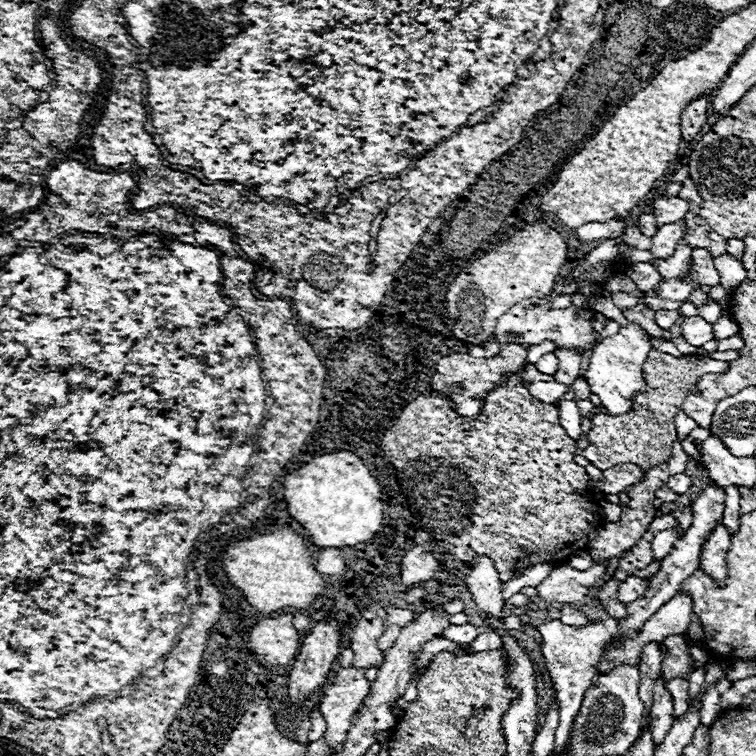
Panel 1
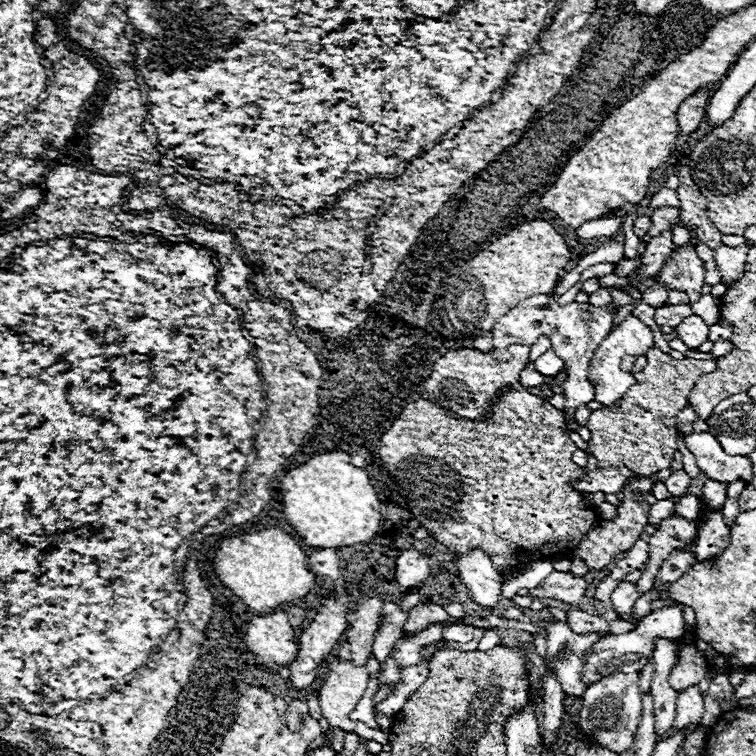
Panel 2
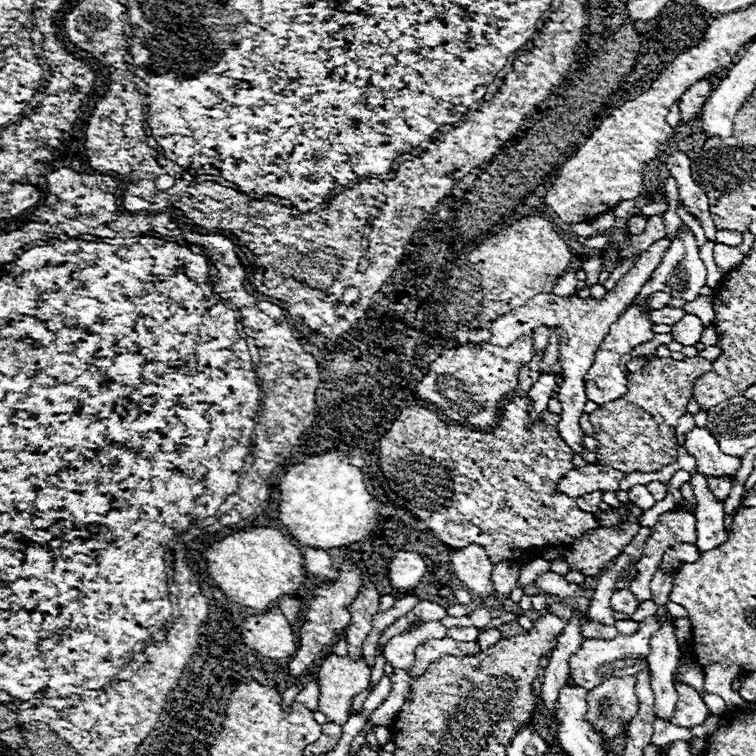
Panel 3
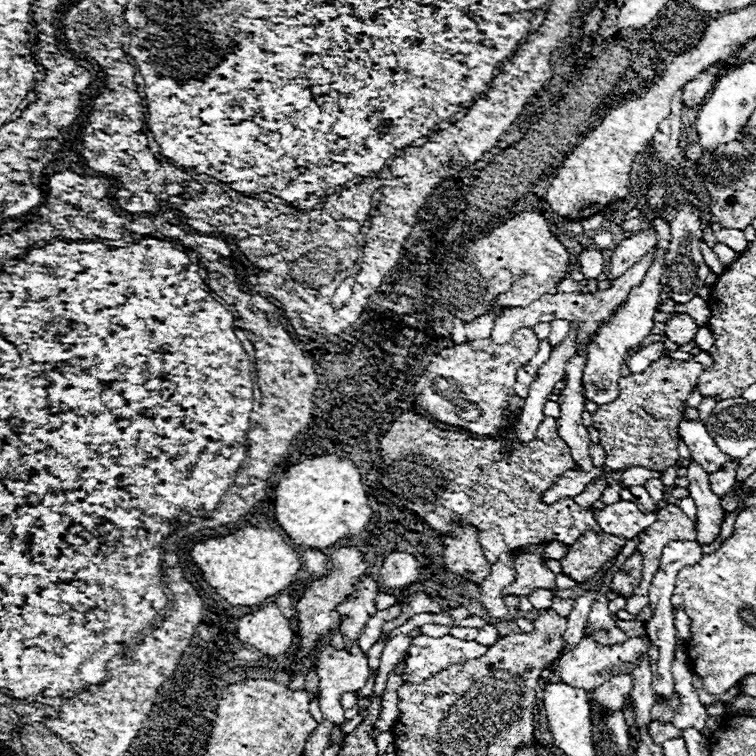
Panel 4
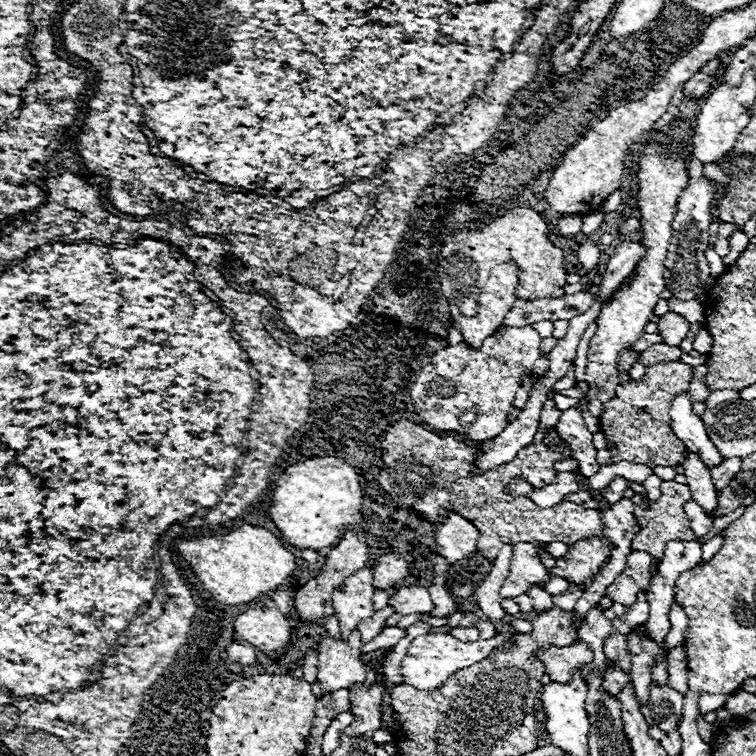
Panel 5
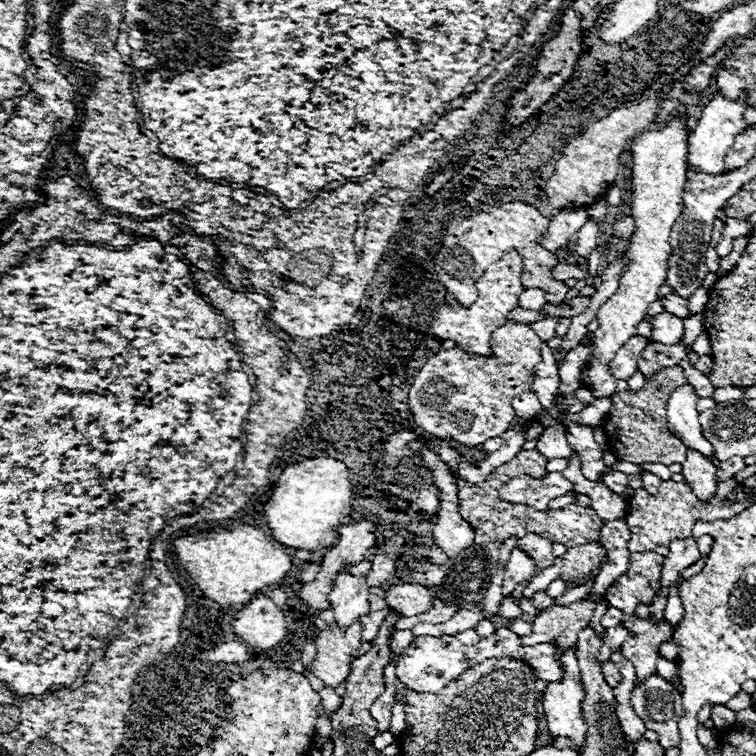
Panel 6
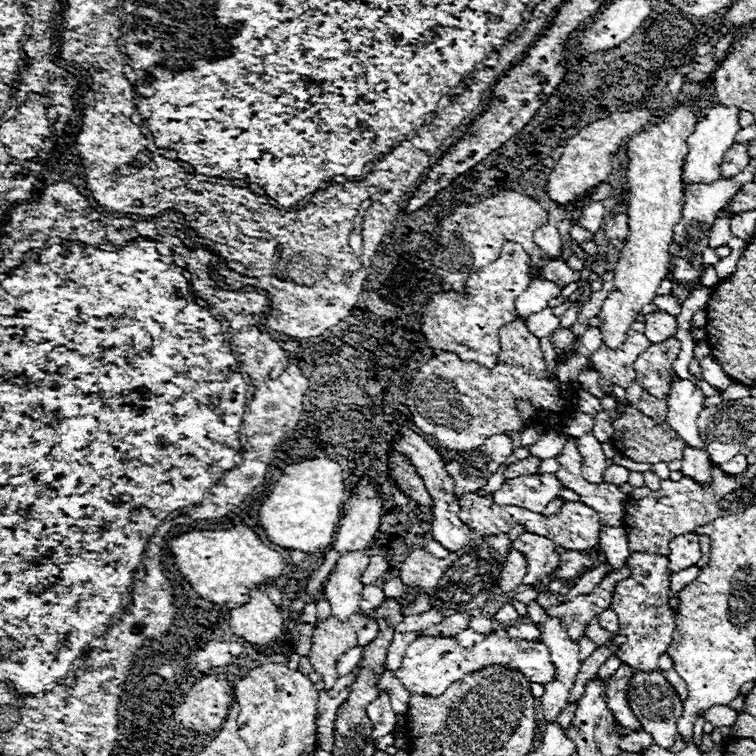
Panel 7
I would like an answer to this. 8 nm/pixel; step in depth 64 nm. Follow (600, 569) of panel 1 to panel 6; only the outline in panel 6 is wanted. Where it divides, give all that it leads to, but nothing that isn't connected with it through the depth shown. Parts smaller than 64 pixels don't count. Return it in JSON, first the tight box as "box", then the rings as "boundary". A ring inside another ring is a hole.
{"box":[502,548,534,596],"boundary":[[[514,548],[510,554],[510,560],[506,564],[504,570],[504,586],[502,586],[502,594],[510,596],[518,584],[522,584],[524,580],[534,578],[534,564],[530,560],[530,556],[526,556],[520,548]]]}

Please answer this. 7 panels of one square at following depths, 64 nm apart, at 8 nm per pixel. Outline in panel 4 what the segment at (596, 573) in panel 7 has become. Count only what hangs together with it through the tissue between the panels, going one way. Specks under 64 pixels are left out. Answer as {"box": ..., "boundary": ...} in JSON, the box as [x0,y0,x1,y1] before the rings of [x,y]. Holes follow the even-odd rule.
{"box":[550,598,574,616],"boundary":[[[554,598],[554,604],[550,608],[560,612],[562,616],[568,616],[572,612],[572,606],[574,606],[574,598]]]}

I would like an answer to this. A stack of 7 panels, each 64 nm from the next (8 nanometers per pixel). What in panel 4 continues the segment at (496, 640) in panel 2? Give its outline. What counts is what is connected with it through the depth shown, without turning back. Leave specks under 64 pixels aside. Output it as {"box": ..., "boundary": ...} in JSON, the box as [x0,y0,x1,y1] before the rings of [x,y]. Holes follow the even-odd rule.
{"box":[478,622,500,646],"boundary":[[[486,622],[486,624],[480,628],[480,634],[478,634],[478,642],[480,642],[480,644],[492,646],[498,638],[500,638],[500,636],[498,636],[498,630],[494,628],[494,624]]]}

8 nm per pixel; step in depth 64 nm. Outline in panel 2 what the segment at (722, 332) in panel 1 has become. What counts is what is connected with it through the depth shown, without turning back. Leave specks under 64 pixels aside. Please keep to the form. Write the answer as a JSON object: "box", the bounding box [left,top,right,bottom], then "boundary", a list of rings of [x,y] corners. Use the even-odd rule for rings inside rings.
{"box":[708,324,730,342],"boundary":[[[714,324],[714,326],[710,326],[710,334],[708,334],[708,340],[710,340],[710,342],[728,340],[728,336],[730,336],[730,326],[724,326],[724,324]]]}

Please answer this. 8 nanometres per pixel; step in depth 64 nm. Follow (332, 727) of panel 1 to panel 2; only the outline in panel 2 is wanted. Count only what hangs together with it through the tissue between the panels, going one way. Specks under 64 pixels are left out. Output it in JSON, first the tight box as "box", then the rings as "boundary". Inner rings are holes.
{"box":[320,658,370,732],"boundary":[[[332,658],[322,674],[320,684],[320,708],[322,716],[330,726],[338,726],[344,732],[364,728],[364,724],[356,724],[350,720],[350,712],[356,708],[356,702],[362,698],[370,680],[370,672],[366,666],[354,666],[352,662],[342,662]]]}

